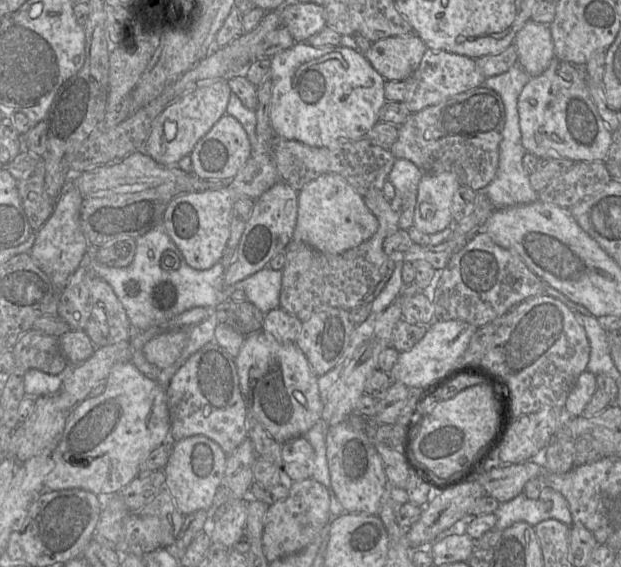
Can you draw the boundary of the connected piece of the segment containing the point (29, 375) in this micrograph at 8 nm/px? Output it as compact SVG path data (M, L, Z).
M68 364L58 374L48 374L39 369L31 368L24 375L24 390L26 396L39 397L55 395L61 388L65 378L71 375L75 365Z

